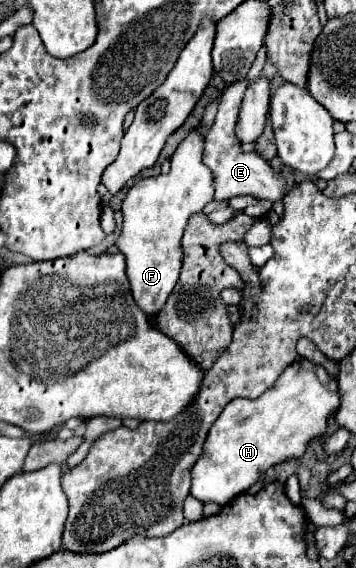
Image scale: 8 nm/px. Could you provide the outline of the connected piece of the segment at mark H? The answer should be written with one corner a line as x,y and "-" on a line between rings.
305,358
295,360
291,366
287,366
281,372
273,388
263,392
259,398
255,400
235,398
231,400
231,404
225,406
219,420
209,430
201,458
191,470
191,476
193,476
191,494
201,502
217,502
221,506
229,504
235,496
249,490
261,478
261,474
265,474
271,466
277,466
289,460
299,460
305,454
311,440
325,436
329,418
337,412
337,408
339,408
337,378
331,376
323,366
311,364

